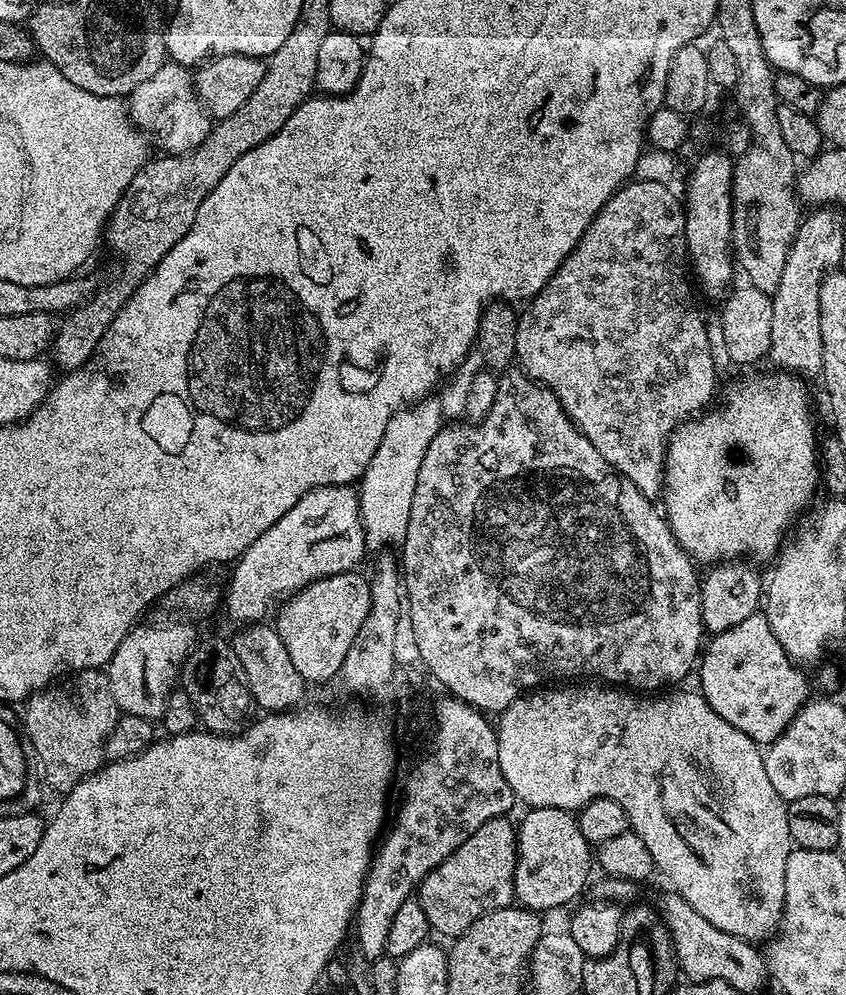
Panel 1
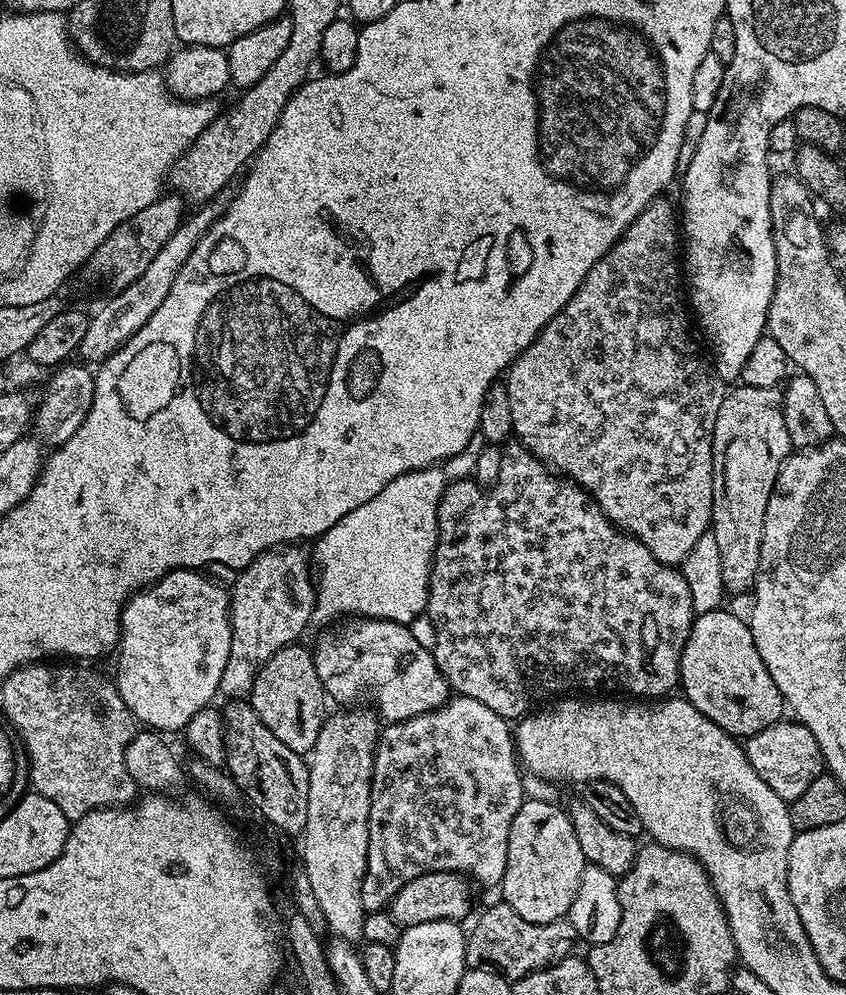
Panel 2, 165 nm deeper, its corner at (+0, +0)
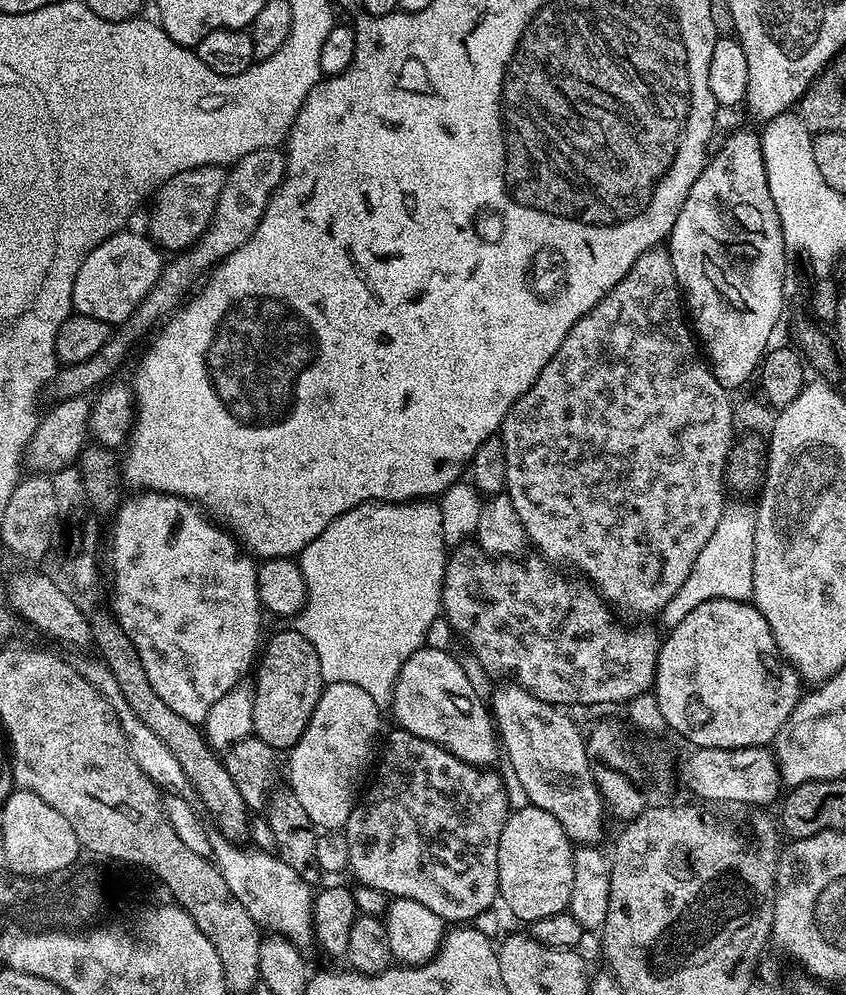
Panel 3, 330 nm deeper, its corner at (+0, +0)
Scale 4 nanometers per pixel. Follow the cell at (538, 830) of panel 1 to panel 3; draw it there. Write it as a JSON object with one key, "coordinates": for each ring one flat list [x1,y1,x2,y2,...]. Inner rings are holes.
{"coordinates":[[523,806,509,815,508,821,502,826,502,838,498,838,498,882,500,883,499,899,504,900,504,904,517,916,520,920,531,922,541,920,542,918,550,918,554,914,565,911,570,902,570,890,574,890,574,862,572,861,572,849,574,847,571,840,568,839,566,830,562,830,562,826,558,826,558,818,554,818,554,814,546,814,546,810,534,808,531,806]]}

